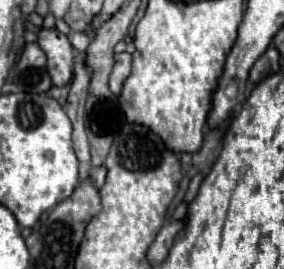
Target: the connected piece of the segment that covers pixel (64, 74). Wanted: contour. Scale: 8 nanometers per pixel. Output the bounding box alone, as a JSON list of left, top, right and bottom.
[39,30,73,86]

